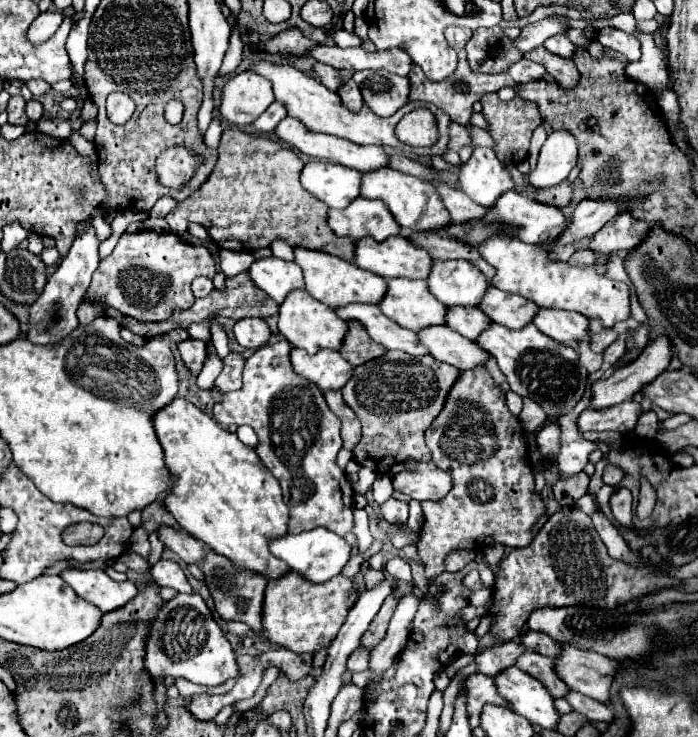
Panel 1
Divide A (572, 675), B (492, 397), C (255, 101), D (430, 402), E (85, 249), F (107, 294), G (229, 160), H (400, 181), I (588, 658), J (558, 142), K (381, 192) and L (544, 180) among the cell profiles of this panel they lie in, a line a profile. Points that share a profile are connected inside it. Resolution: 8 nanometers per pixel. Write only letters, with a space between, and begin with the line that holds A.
A I
B
C
D
E
F
G
H K
J L

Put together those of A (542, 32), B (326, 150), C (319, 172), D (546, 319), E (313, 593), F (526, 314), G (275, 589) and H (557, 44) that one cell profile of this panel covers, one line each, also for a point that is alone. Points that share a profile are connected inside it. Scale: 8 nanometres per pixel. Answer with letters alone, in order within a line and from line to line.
A
B
C
D
E G
F
H

